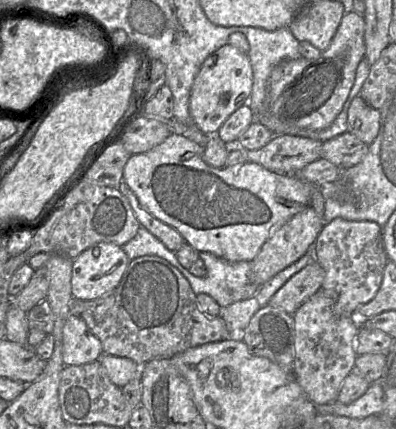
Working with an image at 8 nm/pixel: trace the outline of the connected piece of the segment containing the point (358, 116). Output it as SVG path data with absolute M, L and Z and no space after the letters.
M359 95L356 96L348 110L348 132L360 141L371 145L380 127L380 111L369 106Z

